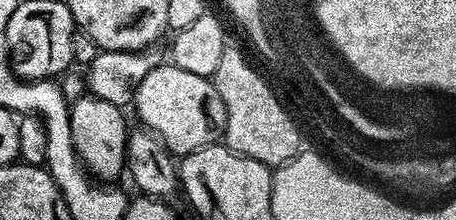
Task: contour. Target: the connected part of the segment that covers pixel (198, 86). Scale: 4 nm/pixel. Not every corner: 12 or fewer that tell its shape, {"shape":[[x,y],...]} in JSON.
{"shape":[[159,64],[132,109],[174,156],[217,143],[213,81]]}

